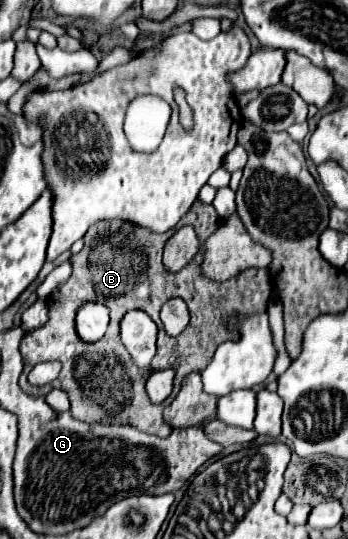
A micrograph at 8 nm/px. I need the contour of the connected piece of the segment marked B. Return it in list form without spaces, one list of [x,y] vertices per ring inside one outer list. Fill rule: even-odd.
[[[103,221],[103,223],[95,223],[87,233],[85,233],[85,247],[81,253],[71,255],[71,263],[73,263],[73,275],[69,277],[69,281],[65,285],[61,285],[57,291],[53,291],[53,295],[49,299],[49,321],[35,329],[25,333],[25,337],[21,339],[21,355],[23,355],[23,373],[19,379],[21,389],[27,395],[33,397],[41,397],[41,389],[35,389],[27,383],[27,375],[29,371],[41,363],[41,361],[61,361],[63,363],[63,391],[67,391],[69,401],[71,401],[71,415],[79,421],[85,423],[99,423],[99,421],[111,421],[113,415],[119,413],[119,425],[133,425],[145,433],[153,433],[157,437],[167,437],[171,433],[171,427],[163,421],[163,409],[171,403],[171,401],[163,401],[159,405],[153,405],[145,393],[145,375],[133,365],[127,349],[121,345],[119,339],[119,321],[121,317],[129,311],[129,309],[143,309],[145,313],[149,313],[149,317],[157,323],[159,327],[159,339],[157,339],[157,355],[153,357],[153,369],[175,369],[175,385],[173,385],[173,393],[171,397],[177,395],[179,385],[183,381],[185,375],[193,373],[193,371],[203,371],[207,367],[207,363],[211,361],[215,349],[217,349],[217,339],[215,339],[215,329],[211,327],[211,323],[207,323],[205,319],[209,319],[207,315],[225,315],[225,317],[235,317],[235,319],[243,319],[245,315],[255,315],[255,313],[263,313],[267,311],[267,301],[271,297],[271,279],[269,279],[269,271],[265,273],[265,269],[247,269],[243,273],[239,273],[237,277],[225,281],[225,283],[213,283],[205,277],[201,277],[199,273],[199,261],[193,261],[189,267],[177,271],[177,273],[169,273],[163,263],[161,263],[161,255],[163,255],[163,245],[165,241],[173,235],[175,229],[165,231],[165,233],[151,233],[143,227],[135,227],[127,221]],[[173,297],[181,297],[191,313],[191,323],[187,325],[187,329],[179,335],[179,337],[169,337],[165,333],[165,329],[161,327],[161,319],[159,319],[159,311],[161,305],[167,303]],[[95,301],[95,303],[103,303],[109,307],[111,311],[111,323],[109,329],[105,333],[105,337],[97,343],[85,343],[79,339],[77,331],[75,331],[75,317],[81,305]]]

